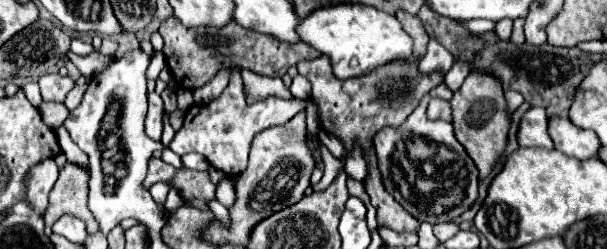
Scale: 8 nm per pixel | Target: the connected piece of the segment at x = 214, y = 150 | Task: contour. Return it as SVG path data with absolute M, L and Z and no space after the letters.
M235 72L229 80L229 86L221 92L219 98L211 100L205 106L191 106L185 114L185 122L181 130L175 134L173 142L169 148L173 148L175 154L187 154L187 152L197 152L205 156L207 162L221 171L237 176L248 166L249 146L255 136L255 132L261 132L263 128L275 126L275 124L285 124L291 120L301 108L305 106L303 100L281 100L275 96L269 96L265 100L249 104L245 100L245 90L243 90L243 78L239 72Z

